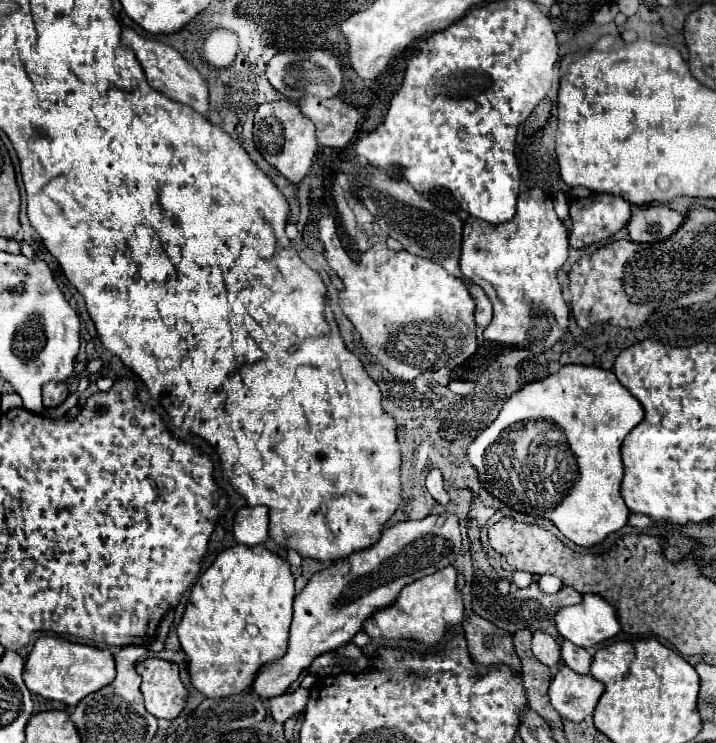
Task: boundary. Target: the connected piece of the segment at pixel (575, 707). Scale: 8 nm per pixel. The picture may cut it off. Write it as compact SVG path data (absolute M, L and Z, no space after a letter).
M558 665L558 671L550 683L550 703L554 709L570 721L580 723L584 717L594 713L594 707L604 691L604 685L590 673L578 675L566 665Z

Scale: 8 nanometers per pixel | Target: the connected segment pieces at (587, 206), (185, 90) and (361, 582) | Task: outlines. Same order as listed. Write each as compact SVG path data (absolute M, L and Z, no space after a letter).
M592 193L584 199L576 199L570 205L570 245L582 249L612 237L624 227L630 217L630 211L632 205L616 195Z
M122 27L122 45L126 49L132 49L136 59L140 61L146 77L148 77L148 83L162 91L166 97L178 101L178 103L188 103L194 111L206 115L208 111L208 89L206 89L206 83L204 79L200 77L200 73L196 71L194 65L190 65L176 49L164 45L164 43L158 43L158 41L152 41L152 39L146 39L142 35L138 35L134 29L130 27Z
M438 513L388 527L382 531L382 537L374 547L352 553L344 563L330 565L328 569L316 573L294 599L286 655L260 669L254 681L254 691L260 697L284 695L299 677L300 687L310 689L320 677L316 674L302 677L302 673L310 667L314 657L350 643L352 637L362 631L364 621L372 617L372 613L396 603L404 585L452 565L460 547L462 535L458 517L454 513Z

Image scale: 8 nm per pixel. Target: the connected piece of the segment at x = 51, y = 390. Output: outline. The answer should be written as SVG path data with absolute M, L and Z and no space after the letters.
M46 383L42 389L42 397L44 397L46 407L62 405L68 395L70 395L70 391L68 391L66 383Z

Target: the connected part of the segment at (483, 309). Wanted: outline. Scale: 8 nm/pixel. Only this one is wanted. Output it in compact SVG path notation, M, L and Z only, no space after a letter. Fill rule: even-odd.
M466 281L466 283L468 283L470 293L472 293L474 301L476 301L476 327L486 329L490 325L490 321L492 321L492 305L490 305L486 293L480 287L472 285L470 281Z

